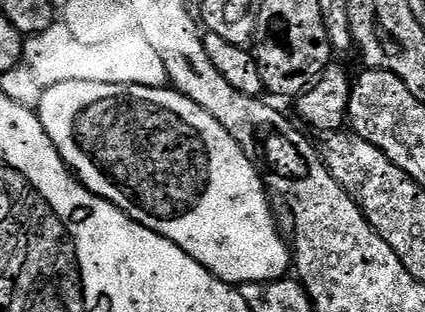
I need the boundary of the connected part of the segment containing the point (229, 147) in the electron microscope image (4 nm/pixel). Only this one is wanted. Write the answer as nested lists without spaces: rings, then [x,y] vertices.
[[[61,82],[57,86],[46,89],[39,100],[37,115],[41,126],[45,126],[45,134],[57,146],[61,158],[67,167],[74,172],[76,178],[86,186],[90,192],[105,198],[113,206],[117,206],[129,219],[135,220],[141,226],[169,238],[185,254],[189,254],[202,268],[208,268],[219,280],[232,286],[248,284],[249,282],[265,282],[266,280],[282,280],[288,275],[293,264],[293,252],[283,241],[279,228],[275,225],[275,212],[271,209],[271,200],[267,197],[268,185],[261,175],[260,169],[254,160],[247,155],[245,149],[231,137],[229,130],[213,118],[197,102],[185,98],[181,93],[165,88],[146,88],[145,86],[133,86],[132,84],[102,84],[101,82]]]

